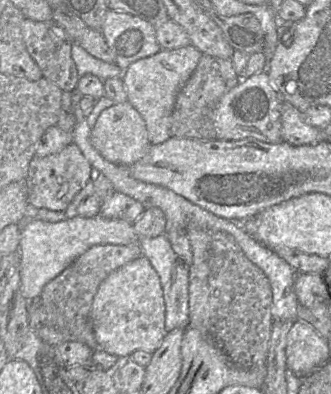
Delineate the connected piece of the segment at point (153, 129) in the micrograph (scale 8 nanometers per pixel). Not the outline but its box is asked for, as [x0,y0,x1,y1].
[122,44,202,145]

